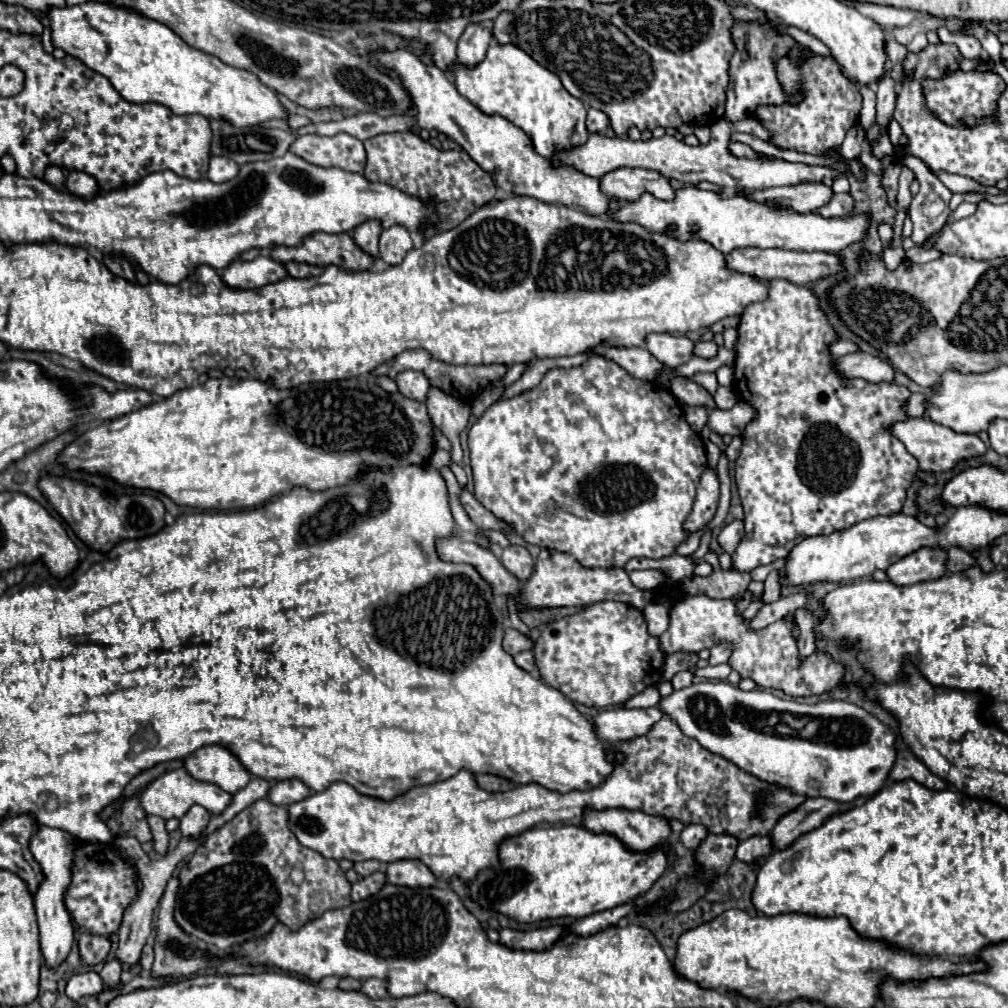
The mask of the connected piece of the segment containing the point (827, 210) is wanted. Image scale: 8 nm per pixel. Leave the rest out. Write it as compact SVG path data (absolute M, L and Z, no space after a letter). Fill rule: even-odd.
M844 192L844 194L834 194L832 200L824 206L824 208L816 208L812 212L816 212L818 216L828 216L828 218L838 218L838 216L848 216L852 214L856 208L856 200L852 196L852 192Z

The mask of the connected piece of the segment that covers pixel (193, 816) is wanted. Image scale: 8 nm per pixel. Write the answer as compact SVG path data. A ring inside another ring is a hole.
M194 804L184 814L184 818L180 820L180 832L182 832L182 836L198 836L206 828L208 820L210 820L210 812L206 808L200 808L198 804Z

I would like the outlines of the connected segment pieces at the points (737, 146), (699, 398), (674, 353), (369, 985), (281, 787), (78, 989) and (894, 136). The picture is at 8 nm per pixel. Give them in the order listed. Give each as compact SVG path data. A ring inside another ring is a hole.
M740 142L730 143L729 149L734 156L768 156L768 154L758 154L756 150L752 150L750 146L746 146L746 144L740 144Z
M674 376L670 380L670 392L684 404L688 406L706 406L706 408L714 408L714 400L712 396L694 380L686 378L686 376Z
M648 334L646 336L646 350L656 356L666 366L680 366L692 358L694 342L686 336L672 336L672 334Z
M368 978L362 982L360 988L366 996L370 998L386 998L388 996L388 980L380 980L380 978Z
M280 780L272 784L270 792L270 802L278 806L288 806L294 802L300 802L310 796L310 788L302 780Z
M96 972L74 974L66 984L66 996L74 1002L80 1002L84 996L96 996L102 990L102 978Z
M891 119L890 124L888 126L889 137L894 145L902 146L902 144L906 144L906 136L904 136L904 132L902 132L902 128L900 128L900 124L896 122L895 119Z

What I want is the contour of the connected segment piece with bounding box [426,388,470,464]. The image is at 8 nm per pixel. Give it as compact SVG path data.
M430 388L428 392L428 414L432 422L442 430L442 434L451 442L452 450L450 454L454 462L461 464L463 450L460 442L460 432L468 424L470 416L470 406L462 400L456 400L454 396L448 396L440 392L440 388Z

